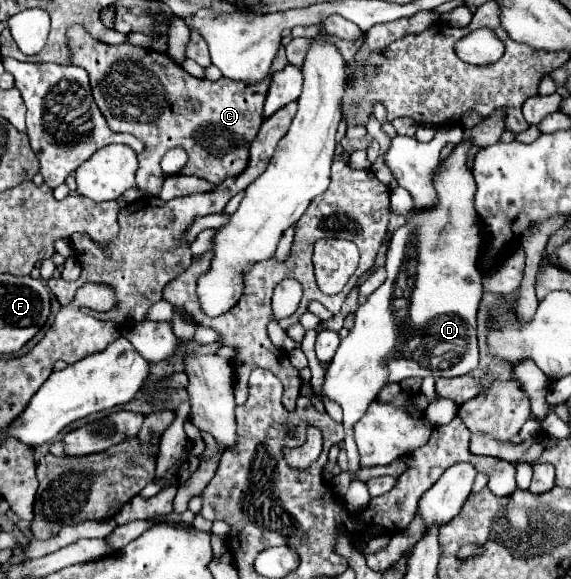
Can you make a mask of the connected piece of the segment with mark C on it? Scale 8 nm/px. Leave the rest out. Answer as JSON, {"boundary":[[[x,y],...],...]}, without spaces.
{"boundary":[[[71,26],[67,36],[73,52],[71,62],[89,72],[93,98],[107,118],[109,128],[113,132],[129,132],[145,144],[145,150],[137,156],[139,190],[151,196],[161,192],[161,158],[167,150],[177,146],[189,156],[187,166],[181,172],[199,176],[211,184],[219,184],[245,170],[249,144],[265,120],[263,102],[269,78],[255,86],[229,78],[217,82],[199,80],[187,74],[167,54],[131,44],[109,46],[93,40],[83,26]]]}

